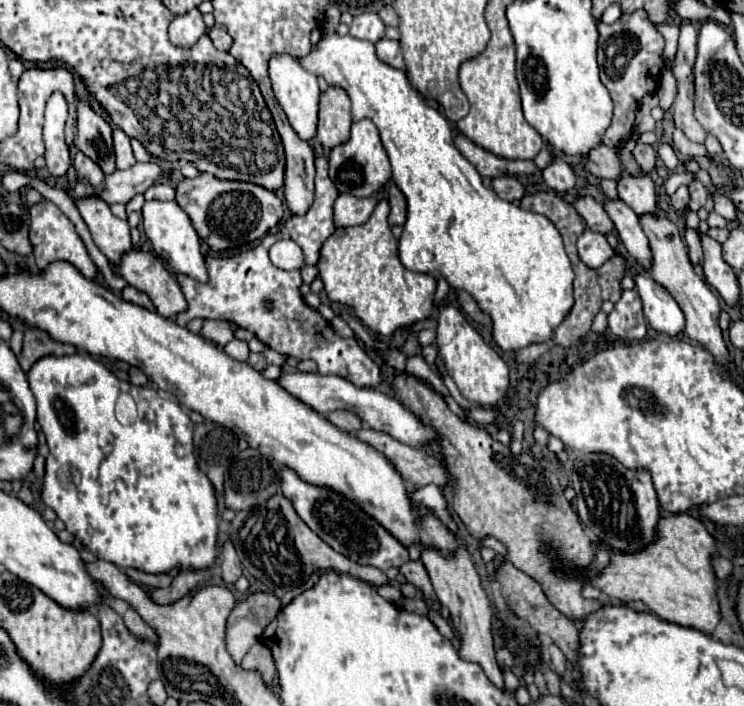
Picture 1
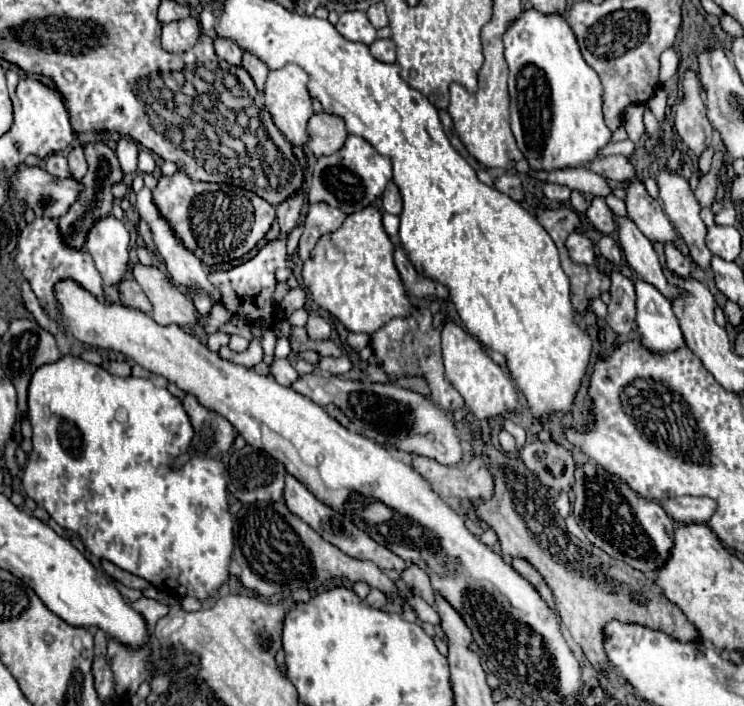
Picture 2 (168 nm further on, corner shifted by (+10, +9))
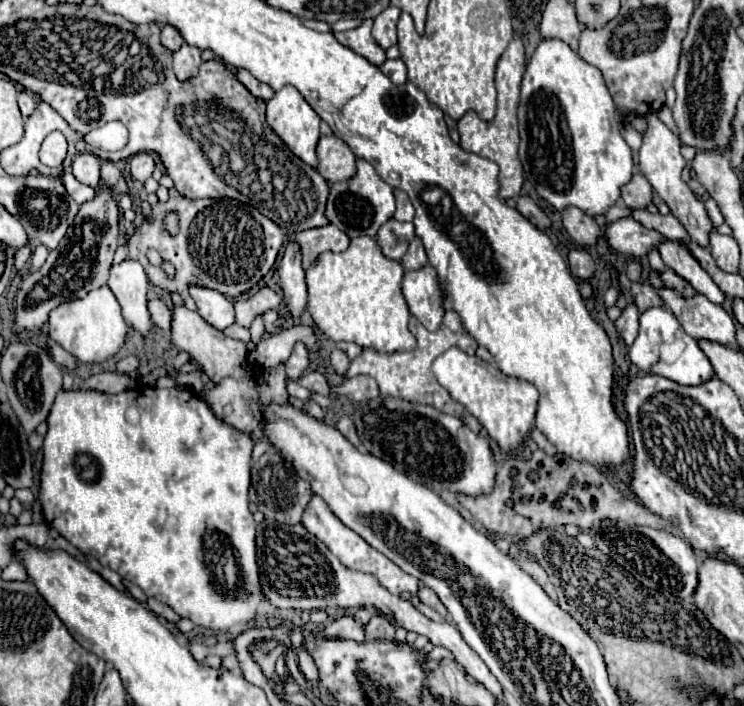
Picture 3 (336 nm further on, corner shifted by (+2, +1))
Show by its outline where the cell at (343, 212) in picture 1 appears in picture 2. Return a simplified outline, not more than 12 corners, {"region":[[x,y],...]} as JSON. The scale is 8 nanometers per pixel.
{"region":[[312,204],[298,244],[308,260],[318,238],[334,232],[348,216],[330,204]]}

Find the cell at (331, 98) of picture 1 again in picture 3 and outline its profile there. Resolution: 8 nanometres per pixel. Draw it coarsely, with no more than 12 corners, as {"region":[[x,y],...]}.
{"region":[[338,136],[318,142],[318,172],[334,184],[356,174],[356,156]]}

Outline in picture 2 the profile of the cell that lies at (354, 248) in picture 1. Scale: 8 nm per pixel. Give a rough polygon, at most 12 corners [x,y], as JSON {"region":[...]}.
{"region":[[376,206],[304,262],[314,302],[350,332],[412,314]]}

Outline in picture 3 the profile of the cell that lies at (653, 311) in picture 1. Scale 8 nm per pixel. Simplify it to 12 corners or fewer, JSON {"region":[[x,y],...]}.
{"region":[[650,308],[630,360],[682,386],[714,368],[668,308]]}

